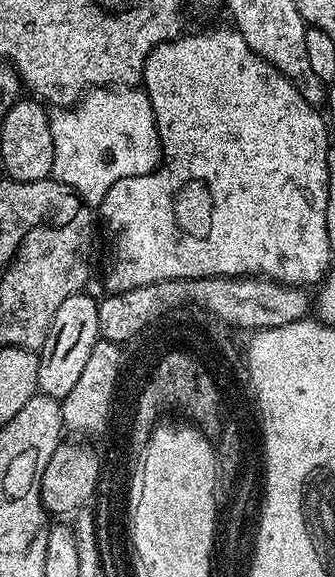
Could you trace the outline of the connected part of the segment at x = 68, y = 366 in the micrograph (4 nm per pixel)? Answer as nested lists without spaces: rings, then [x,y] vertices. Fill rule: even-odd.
[[[82,290],[71,294],[71,298],[63,298],[63,306],[55,310],[51,330],[39,349],[37,391],[40,395],[50,396],[59,401],[64,400],[67,394],[71,394],[75,382],[79,382],[79,378],[83,375],[87,358],[91,358],[91,346],[95,346],[101,331],[98,301],[92,300],[87,293],[88,291]]]

